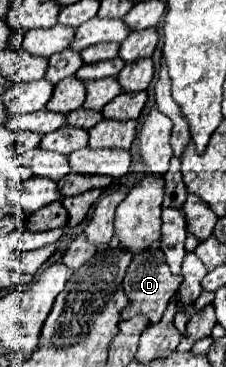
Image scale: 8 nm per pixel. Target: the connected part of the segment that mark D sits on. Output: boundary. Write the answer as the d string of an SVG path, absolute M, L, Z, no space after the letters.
M154 248L150 254L138 254L138 258L132 258L132 262L128 266L128 272L122 280L124 294L128 296L126 310L130 310L132 316L138 316L138 314L148 316L150 324L160 322L162 314L168 306L170 294L176 294L176 290L180 286L180 280L182 280L182 276L174 278L174 274L170 274L170 268L166 266L166 262L162 262L162 250Z

